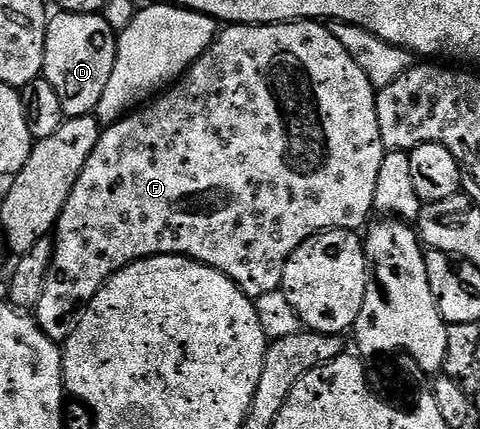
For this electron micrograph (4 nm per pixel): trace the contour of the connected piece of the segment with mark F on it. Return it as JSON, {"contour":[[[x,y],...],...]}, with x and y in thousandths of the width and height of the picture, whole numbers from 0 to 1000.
{"contour":[[[621,47],[598,56],[477,56],[460,63],[442,105],[348,212],[327,221],[306,247],[210,305],[204,340],[196,340],[196,359],[179,368],[179,387],[171,406],[163,406],[163,424],[154,424],[154,443],[146,443],[146,462],[138,462],[138,480],[113,534],[104,629],[96,639],[96,667],[88,667],[88,695],[79,695],[79,713],[71,723],[79,760],[106,793],[142,793],[146,779],[154,779],[167,730],[192,702],[196,685],[204,685],[208,669],[265,615],[300,606],[306,597],[388,597],[410,606],[471,639],[515,690],[527,695],[585,678],[596,611],[604,592],[629,573],[629,564],[692,531],[756,534],[769,520],[767,501],[777,501],[783,483],[779,434],[788,434],[788,394],[796,389],[804,352],[788,303],[783,219],[785,207],[775,203],[771,182],[754,172],[746,145],[721,126],[713,98],[696,89],[690,63],[673,54]]]}

